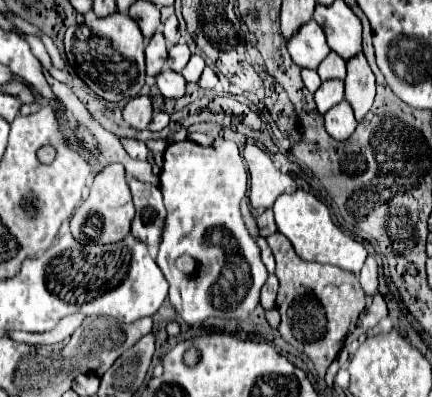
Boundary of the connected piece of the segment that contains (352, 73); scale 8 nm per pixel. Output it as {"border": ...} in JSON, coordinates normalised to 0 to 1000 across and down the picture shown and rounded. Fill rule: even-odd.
{"border":[[[822,139],[803,159],[799,194],[799,249],[817,270],[822,300],[836,305],[863,264],[868,249],[868,189],[845,149],[845,139]]]}

